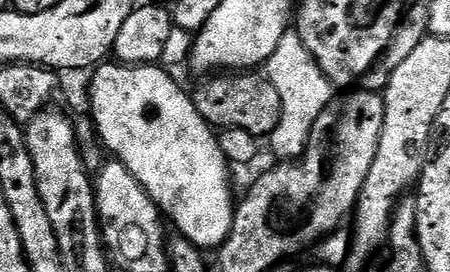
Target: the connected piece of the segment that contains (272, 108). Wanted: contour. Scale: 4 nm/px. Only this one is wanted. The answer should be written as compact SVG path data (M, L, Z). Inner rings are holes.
M221 73L216 77L206 78L198 85L197 91L192 92L195 109L199 109L199 117L208 121L209 126L214 129L247 129L247 133L258 137L268 137L273 132L275 125L279 125L281 116L281 102L279 93L275 93L275 85L261 73Z

